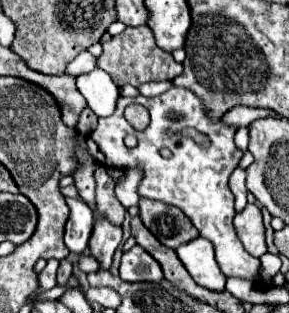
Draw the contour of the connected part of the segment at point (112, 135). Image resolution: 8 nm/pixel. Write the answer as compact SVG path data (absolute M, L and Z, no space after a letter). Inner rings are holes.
M170 87L164 95L158 97L134 97L134 103L144 105L150 111L150 125L144 131L134 131L132 125L124 119L124 109L130 105L130 97L120 97L116 103L116 109L110 117L98 119L96 129L88 137L90 153L96 157L96 147L104 155L106 167L118 167L118 169L130 169L130 167L142 167L144 179L138 187L140 197L156 199L170 203L178 209L182 209L194 227L204 235L208 241L212 241L216 251L218 267L226 277L244 277L260 285L260 261L248 255L248 251L242 247L232 219L234 219L234 195L228 189L228 177L238 167L242 159L242 151L234 145L234 125L226 125L224 121L214 123L208 119L202 99L184 89L184 87ZM172 109L178 109L182 119L172 121L168 119L168 113ZM184 129L196 129L198 133L204 133L210 139L208 147L200 147L192 137L182 135ZM134 133L138 137L138 145L134 149L128 149L124 145L124 137ZM160 149L170 149L170 159L164 159L160 155Z

